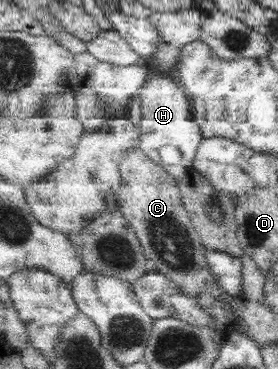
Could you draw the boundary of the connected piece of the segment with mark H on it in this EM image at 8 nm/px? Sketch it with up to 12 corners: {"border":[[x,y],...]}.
{"border":[[176,79],[140,91],[140,147],[174,178],[204,134]]}

